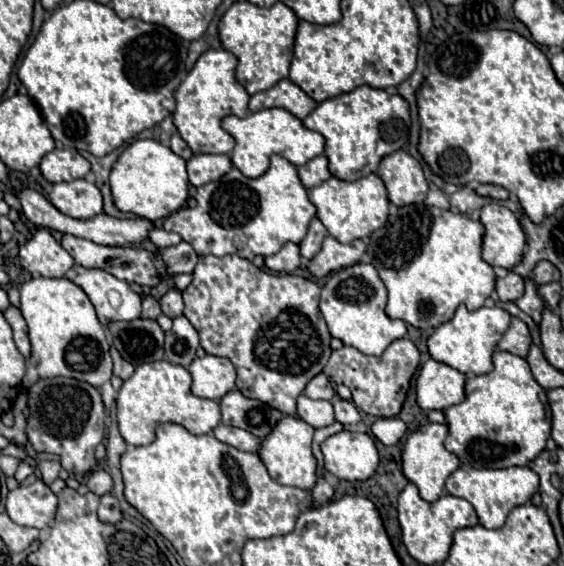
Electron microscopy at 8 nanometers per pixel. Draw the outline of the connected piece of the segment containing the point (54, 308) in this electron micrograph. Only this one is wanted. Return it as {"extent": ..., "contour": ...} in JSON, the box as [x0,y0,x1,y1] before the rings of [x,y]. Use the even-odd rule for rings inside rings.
{"extent":[20,275,112,389],"contour":[[[36,275],[20,285],[20,311],[26,319],[32,345],[32,353],[26,361],[26,375],[22,379],[26,389],[40,379],[60,375],[88,381],[94,387],[110,381],[112,359],[104,327],[100,325],[92,303],[76,283],[66,277],[46,279]]]}

